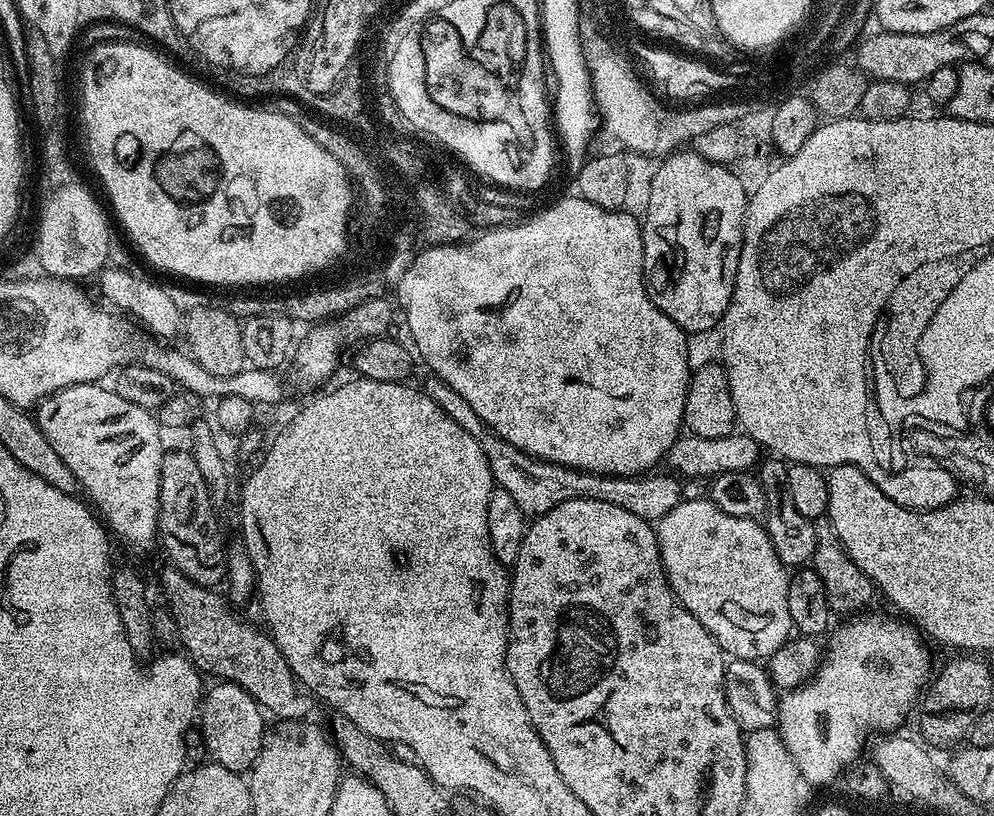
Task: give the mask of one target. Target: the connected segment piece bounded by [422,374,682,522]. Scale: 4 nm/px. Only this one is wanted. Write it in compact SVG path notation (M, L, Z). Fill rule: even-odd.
M429 375L428 378L429 380L422 384L422 391L430 398L434 398L434 402L438 402L438 406L442 406L442 410L446 410L446 414L450 414L450 418L454 418L454 422L458 422L458 426L462 426L462 430L470 434L470 438L479 442L486 454L486 462L490 462L495 487L506 490L506 493L518 502L525 517L541 516L554 510L554 506L562 506L562 502L570 502L574 498L594 498L610 502L614 506L622 506L622 510L630 510L630 514L638 514L638 518L655 522L670 514L670 510L674 510L674 506L678 506L681 502L681 481L672 474L603 476L597 472L583 472L577 468L540 460L536 456L526 454L510 446L510 442L506 442L501 436L495 436L488 431L487 427L480 423L478 414L474 414L470 402L462 398L462 394L452 390L436 375Z

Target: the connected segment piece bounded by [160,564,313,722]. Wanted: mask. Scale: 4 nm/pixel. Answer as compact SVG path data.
M171 564L165 565L161 572L160 586L178 628L183 651L201 673L208 672L242 686L257 704L269 713L272 711L278 720L303 721L311 715L306 711L306 702L313 697L299 688L285 656L269 633L246 622L237 622L219 591L195 584Z

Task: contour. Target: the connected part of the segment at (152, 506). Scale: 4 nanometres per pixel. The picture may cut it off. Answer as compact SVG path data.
M100 382L66 386L41 400L34 417L42 434L54 446L54 451L76 476L83 493L85 490L88 494L87 499L95 506L111 535L136 548L148 548L157 543L160 527L160 475L166 451L160 437L162 428L153 413L142 406L134 406L134 402L126 402L126 398L119 396L111 387L104 386Z

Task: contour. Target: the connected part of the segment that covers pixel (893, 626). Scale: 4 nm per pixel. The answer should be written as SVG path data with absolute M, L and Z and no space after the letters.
M868 614L853 615L852 624L836 624L831 629L832 637L828 640L828 648L826 644L823 649L815 674L799 687L785 691L778 700L780 737L792 755L799 775L812 784L839 781L842 773L861 759L860 751L864 743L865 748L869 743L868 731L871 728L876 734L888 734L899 729L896 727L907 718L912 703L914 708L921 699L934 672L932 656L927 648L929 645L914 623L896 614L884 617L864 615Z

